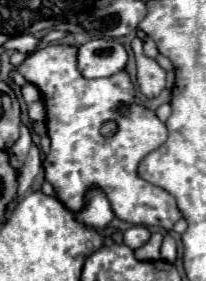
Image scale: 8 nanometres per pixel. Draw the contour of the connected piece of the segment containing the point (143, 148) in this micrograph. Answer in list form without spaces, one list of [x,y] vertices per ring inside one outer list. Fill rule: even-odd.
[[[50,44],[44,48],[38,48],[34,54],[30,54],[20,66],[18,72],[40,90],[42,102],[46,106],[46,128],[50,136],[50,152],[46,160],[42,162],[46,180],[54,186],[56,198],[72,212],[80,210],[84,204],[84,192],[88,186],[96,184],[100,186],[110,200],[110,206],[116,214],[116,218],[130,222],[130,224],[144,224],[144,226],[160,226],[164,230],[172,230],[172,226],[182,218],[182,212],[176,204],[176,198],[166,192],[164,188],[158,188],[146,180],[142,180],[136,174],[136,168],[140,160],[150,154],[152,150],[160,148],[166,142],[166,126],[158,120],[154,110],[140,106],[134,96],[134,86],[130,82],[130,76],[126,72],[118,72],[110,78],[98,78],[98,80],[86,80],[78,68],[76,68],[76,48],[74,46],[62,46],[62,44]],[[104,122],[116,122],[118,130],[114,136],[100,134],[100,128]]]

